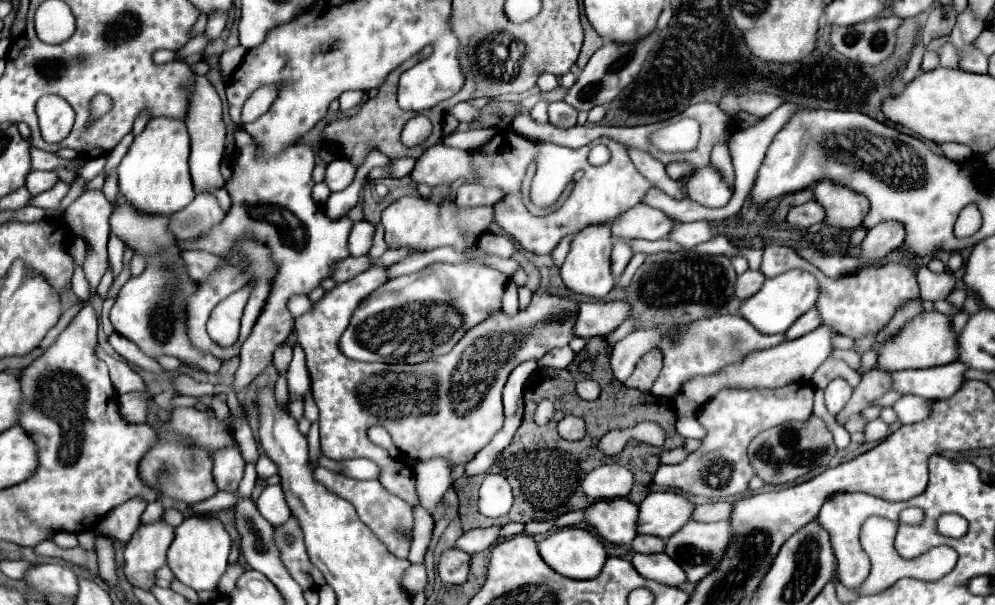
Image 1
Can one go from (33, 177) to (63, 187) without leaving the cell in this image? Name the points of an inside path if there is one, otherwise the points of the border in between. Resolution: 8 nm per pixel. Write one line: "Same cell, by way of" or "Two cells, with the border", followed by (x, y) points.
Two cells, with the border (32, 196), (37, 196), (38, 194), (47, 192), (48, 190), (50, 190), (50, 188), (53, 188), (59, 181)

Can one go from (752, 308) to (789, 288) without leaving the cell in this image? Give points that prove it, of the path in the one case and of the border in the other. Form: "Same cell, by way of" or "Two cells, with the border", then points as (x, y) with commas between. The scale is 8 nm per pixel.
Same cell, by way of (772, 306)

